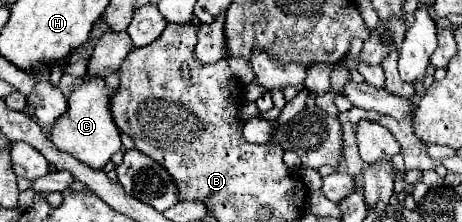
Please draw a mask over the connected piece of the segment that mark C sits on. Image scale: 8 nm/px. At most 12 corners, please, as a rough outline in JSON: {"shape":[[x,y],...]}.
{"shape":[[103,78],[75,86],[51,142],[101,170],[121,150]]}

